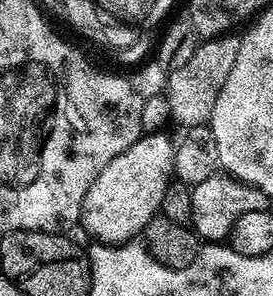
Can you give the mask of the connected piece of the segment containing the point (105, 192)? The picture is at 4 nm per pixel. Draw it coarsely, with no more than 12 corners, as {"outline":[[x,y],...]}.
{"outline":[[142,134],[83,198],[80,227],[124,244],[158,215],[174,141]]}

